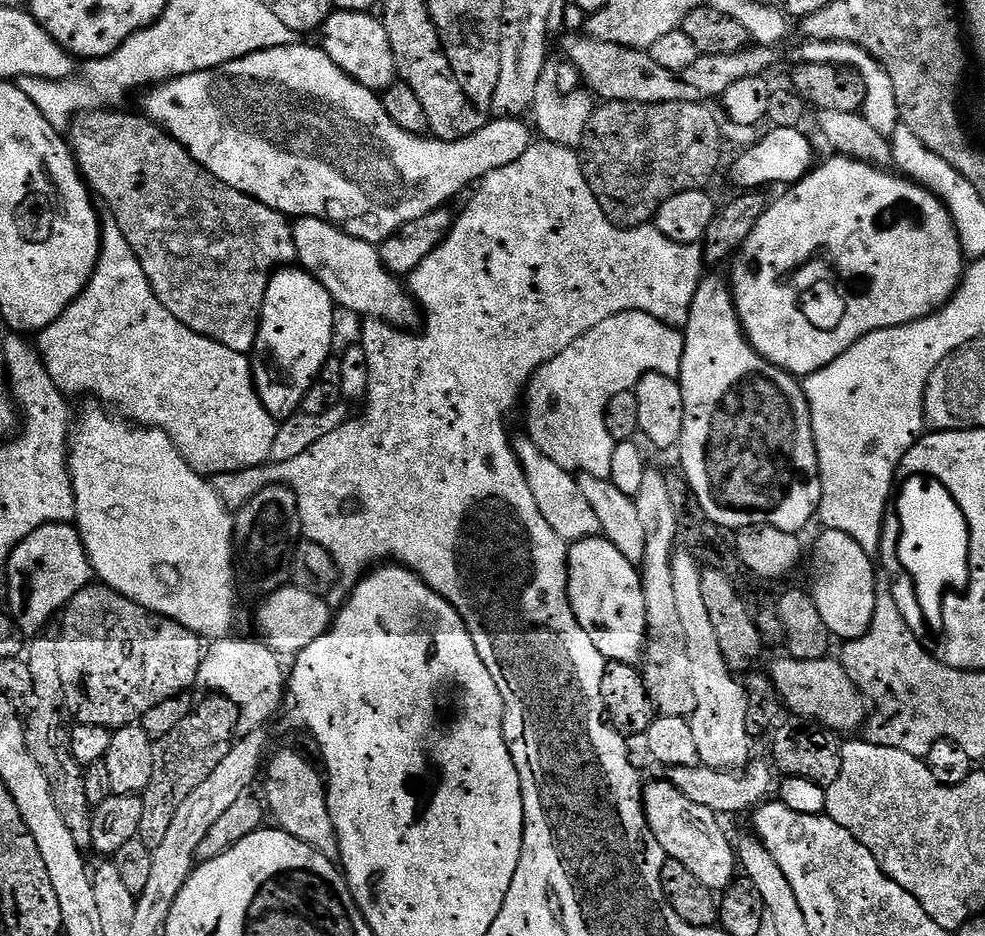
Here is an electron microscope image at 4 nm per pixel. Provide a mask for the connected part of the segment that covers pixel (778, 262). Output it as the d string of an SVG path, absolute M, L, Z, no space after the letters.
M833 155L833 160L828 160L824 165L813 167L808 175L803 176L798 183L787 189L785 196L773 199L768 209L758 218L758 226L750 230L750 238L734 257L731 265L730 287L732 296L736 300L736 312L740 316L740 325L744 327L744 335L752 343L752 348L762 358L766 358L774 366L778 366L784 372L791 372L797 378L803 378L830 366L834 358L846 354L854 342L858 342L866 334L897 328L903 324L909 324L915 320L926 318L932 312L951 300L966 271L966 257L959 242L959 232L955 228L955 222L948 213L946 205L931 190L923 185L908 179L907 176L897 174L892 170L885 170L875 164L867 164L864 161L852 160L848 156Z

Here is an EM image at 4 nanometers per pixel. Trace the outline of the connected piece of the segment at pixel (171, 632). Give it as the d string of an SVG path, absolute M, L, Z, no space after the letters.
M93 582L87 588L83 588L78 594L74 594L74 598L62 613L63 620L64 625L61 626L60 632L58 631L58 667L62 673L62 686L66 690L66 703L71 715L79 723L93 724L94 726L102 726L103 728L111 728L113 730L125 728L127 724L143 721L146 713L149 710L154 710L154 706L158 706L158 702L166 702L166 698L174 698L187 693L189 691L188 687L193 687L196 684L200 663L206 651L201 637L191 632L186 626L182 626L170 618L160 616L156 612L151 612L142 606L138 606L138 602L118 594L113 588L108 588L105 584Z

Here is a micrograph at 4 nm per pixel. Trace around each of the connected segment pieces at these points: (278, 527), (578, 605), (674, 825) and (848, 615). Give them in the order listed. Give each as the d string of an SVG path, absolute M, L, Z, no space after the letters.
M284 484L266 486L235 513L232 529L235 563L264 594L271 594L291 581L292 560L301 539L298 498Z
M603 535L577 540L569 547L568 597L574 610L574 618L578 618L578 626L582 626L586 634L590 634L590 642L598 646L598 654L602 654L605 661L617 660L623 664L636 664L643 657L644 646L648 639L644 581L637 565L626 562L618 546L604 539Z
M664 778L649 784L647 781L642 788L642 799L648 825L654 830L654 838L658 838L658 846L662 846L665 857L682 862L682 866L686 866L686 870L711 892L720 894L729 888L737 879L738 861L733 841L728 841L720 825L721 817L706 806L698 806L698 802L690 802L682 790Z
M824 528L821 533L816 545L810 548L812 572L816 575L810 587L812 601L814 606L818 606L818 614L822 614L822 622L826 622L837 641L861 640L874 622L877 565L873 557L868 556L854 538L850 538L850 534L829 528Z

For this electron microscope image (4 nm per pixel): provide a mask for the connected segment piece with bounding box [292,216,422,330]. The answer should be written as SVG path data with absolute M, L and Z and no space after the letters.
M313 216L299 217L293 223L296 258L299 267L314 277L332 295L341 309L357 312L360 318L385 320L401 330L412 330L421 323L422 312L405 285L384 267L377 245L346 234L335 224Z

